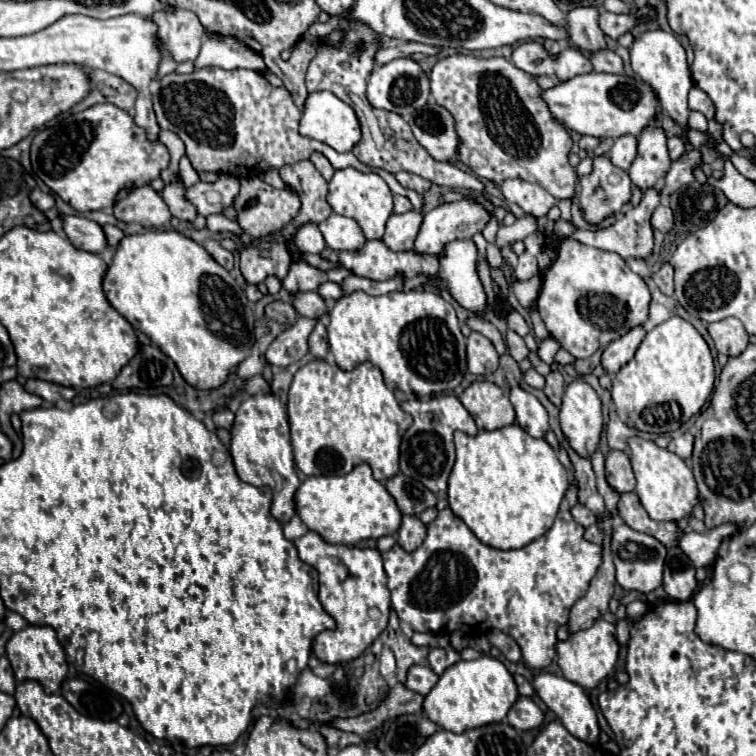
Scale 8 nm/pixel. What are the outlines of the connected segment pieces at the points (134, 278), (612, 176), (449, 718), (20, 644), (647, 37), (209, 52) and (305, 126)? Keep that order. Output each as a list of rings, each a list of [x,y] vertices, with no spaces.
[[[177,230],[127,234],[115,248],[113,260],[103,276],[103,290],[111,306],[117,308],[135,330],[147,334],[177,364],[183,378],[195,388],[211,390],[221,386],[229,372],[233,372],[253,348],[253,304],[247,298],[243,302],[243,290],[203,246]]]
[[[595,156],[593,172],[579,180],[579,204],[589,224],[599,224],[631,202],[631,180],[607,156]]]
[[[481,656],[477,660],[459,662],[447,668],[439,676],[437,686],[425,696],[423,710],[437,726],[459,734],[465,730],[503,722],[515,700],[519,700],[519,692],[513,674],[497,658]]]
[[[29,624],[27,628],[15,632],[9,638],[5,650],[7,650],[7,658],[11,662],[11,668],[13,668],[13,674],[15,674],[17,682],[37,680],[47,694],[53,694],[53,692],[59,690],[61,682],[67,676],[69,664],[67,664],[65,652],[63,652],[63,648],[61,648],[61,644],[59,644],[59,640],[55,636],[55,630],[49,628],[49,626],[33,626],[33,624]]]
[[[663,30],[643,32],[641,36],[635,38],[631,46],[631,66],[635,74],[641,76],[641,80],[653,88],[661,108],[667,110],[667,114],[675,120],[675,124],[687,128],[687,116],[689,116],[687,92],[693,86],[693,80],[689,74],[687,60],[685,60],[685,48],[677,40],[677,36],[671,32],[663,32]]]
[[[219,34],[207,36],[201,46],[201,54],[195,60],[195,68],[199,70],[205,66],[217,66],[223,70],[247,68],[261,74],[267,72],[267,66],[263,64],[263,58],[257,52],[253,52],[233,36],[219,36]]]
[[[323,90],[323,92],[309,92],[305,106],[303,106],[301,122],[299,122],[299,134],[325,142],[337,152],[349,152],[361,138],[361,126],[353,108],[347,102],[339,100],[333,92]]]

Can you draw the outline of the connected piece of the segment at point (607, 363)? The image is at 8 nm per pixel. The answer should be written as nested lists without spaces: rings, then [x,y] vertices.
[[[637,326],[631,332],[627,332],[625,336],[621,336],[619,340],[613,340],[603,350],[603,356],[601,356],[601,366],[605,368],[605,372],[611,376],[615,372],[619,372],[619,368],[623,364],[627,364],[627,360],[631,360],[631,356],[635,356],[635,350],[641,344],[643,336],[645,336],[645,330],[641,326]]]

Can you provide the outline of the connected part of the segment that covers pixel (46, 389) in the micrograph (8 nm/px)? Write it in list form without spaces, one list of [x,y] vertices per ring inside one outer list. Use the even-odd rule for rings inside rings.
[[[31,378],[27,380],[25,388],[37,396],[41,396],[43,400],[47,402],[59,402],[59,400],[73,400],[77,396],[77,390],[75,388],[69,388],[69,386],[61,386],[61,384],[53,384],[53,382],[45,382],[45,380],[37,380],[37,378]]]

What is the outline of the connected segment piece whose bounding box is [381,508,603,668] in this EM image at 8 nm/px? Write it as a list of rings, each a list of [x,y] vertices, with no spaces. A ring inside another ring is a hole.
[[[451,508],[439,512],[439,516],[427,524],[427,536],[415,552],[405,552],[395,544],[389,552],[383,552],[385,572],[389,578],[391,602],[401,622],[407,622],[415,632],[455,632],[461,630],[467,636],[487,634],[491,628],[503,630],[517,640],[523,652],[523,662],[529,668],[547,668],[555,658],[557,630],[569,620],[571,606],[587,594],[599,564],[603,546],[583,540],[585,528],[575,524],[571,512],[559,510],[557,518],[547,534],[533,540],[519,550],[491,548],[469,530],[469,526],[457,518]]]

